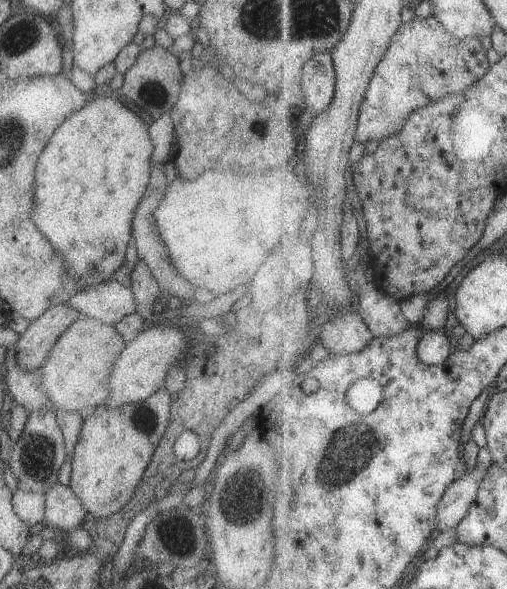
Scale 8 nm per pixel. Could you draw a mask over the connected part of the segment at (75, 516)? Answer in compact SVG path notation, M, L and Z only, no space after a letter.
M57 482L51 489L45 491L44 497L43 525L65 533L83 527L85 513L69 486Z

